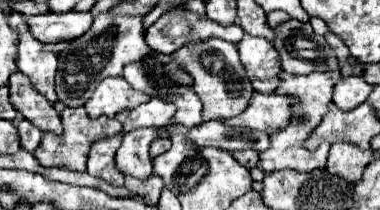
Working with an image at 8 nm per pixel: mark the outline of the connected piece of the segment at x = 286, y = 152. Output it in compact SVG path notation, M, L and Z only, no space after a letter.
M338 70L314 72L314 74L306 74L306 76L280 72L280 86L278 86L276 94L294 96L294 98L298 98L298 102L292 106L292 120L290 120L290 124L284 130L274 132L270 136L270 148L260 154L258 168L264 174L278 172L278 170L284 170L284 168L294 168L298 172L312 172L314 168L324 168L326 166L326 156L328 156L330 144L324 144L318 150L308 150L304 146L304 142L306 142L308 134L312 134L312 130L322 122L324 114L330 110L328 106L332 102L332 86L336 84L338 78L340 78Z

